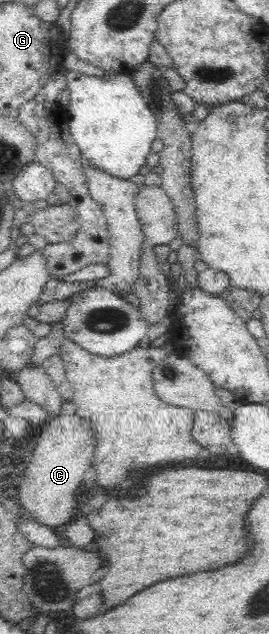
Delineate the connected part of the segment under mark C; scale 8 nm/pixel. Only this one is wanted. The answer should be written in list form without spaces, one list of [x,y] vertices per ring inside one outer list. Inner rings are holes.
[[[75,413],[54,415],[51,421],[42,424],[37,435],[39,440],[26,448],[29,456],[27,472],[18,489],[17,501],[27,517],[59,531],[73,521],[75,494],[79,486],[83,485],[85,472],[94,466],[97,433],[93,423]]]

